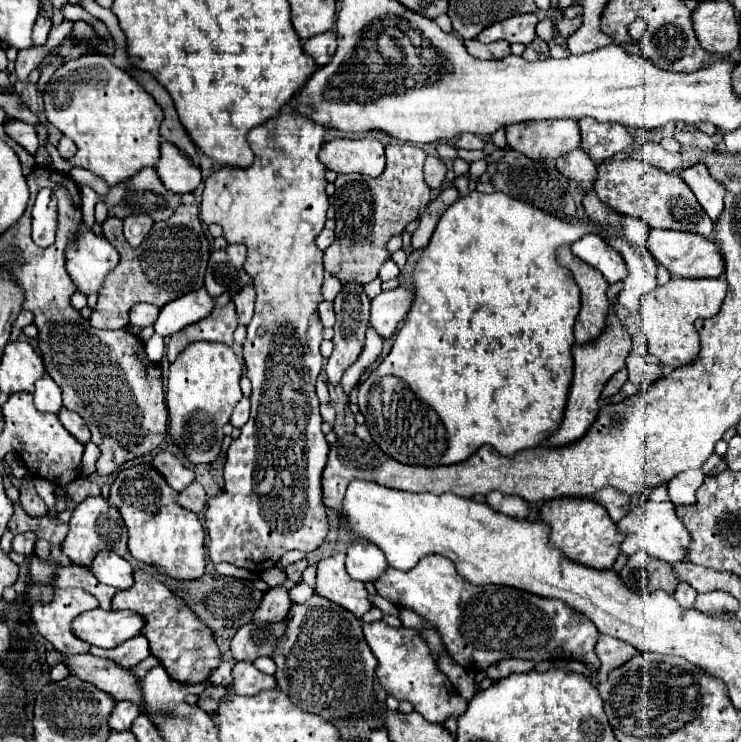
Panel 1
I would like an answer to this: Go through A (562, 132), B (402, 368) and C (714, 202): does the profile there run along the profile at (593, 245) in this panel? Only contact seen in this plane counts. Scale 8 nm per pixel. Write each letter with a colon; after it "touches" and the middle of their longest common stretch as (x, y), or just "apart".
A: apart
B: touches (586, 234)
C: apart

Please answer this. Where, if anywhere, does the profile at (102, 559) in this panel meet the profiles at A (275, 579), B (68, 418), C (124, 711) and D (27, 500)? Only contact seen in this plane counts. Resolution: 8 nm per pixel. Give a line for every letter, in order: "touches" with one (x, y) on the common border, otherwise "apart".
A: apart
B: apart
C: apart
D: apart

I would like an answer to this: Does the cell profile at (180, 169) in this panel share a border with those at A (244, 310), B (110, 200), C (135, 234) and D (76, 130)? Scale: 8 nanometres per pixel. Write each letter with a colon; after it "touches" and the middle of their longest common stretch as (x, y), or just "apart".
A: apart
B: touches (164, 184)
C: apart
D: touches (160, 153)

